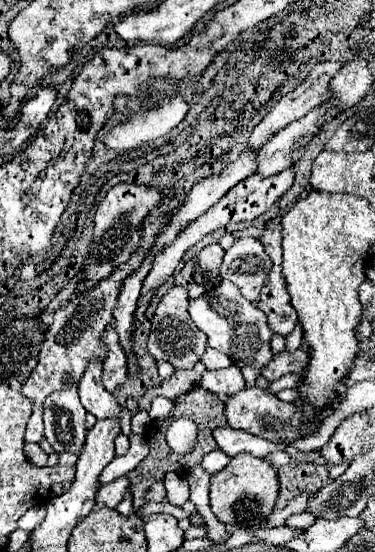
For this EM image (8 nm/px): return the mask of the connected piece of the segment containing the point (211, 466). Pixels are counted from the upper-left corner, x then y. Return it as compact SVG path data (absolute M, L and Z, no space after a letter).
M213 450L213 452L209 452L205 458L203 458L203 462L201 462L201 466L203 466L203 470L207 470L209 474L217 474L219 470L223 470L227 464L229 464L229 456L227 454L223 454L221 450Z

